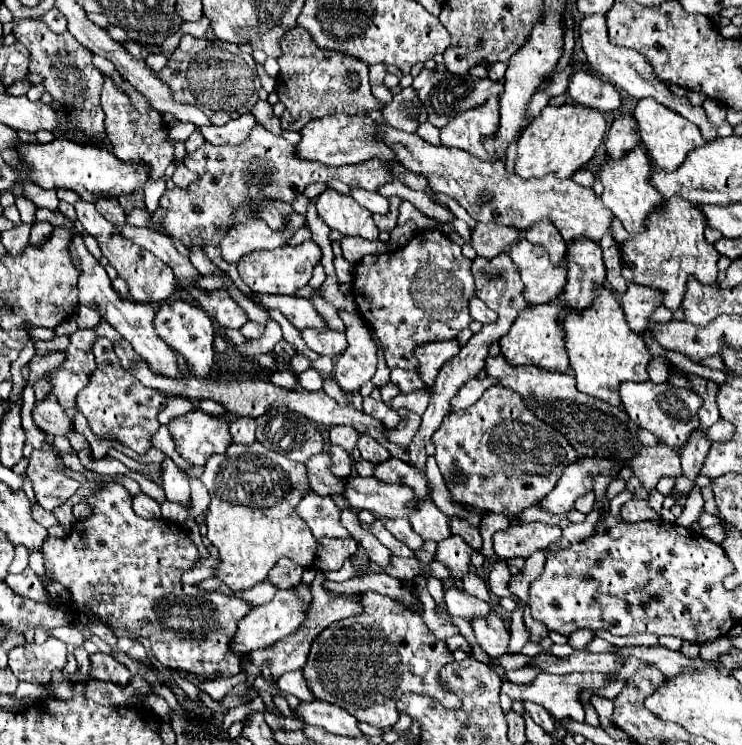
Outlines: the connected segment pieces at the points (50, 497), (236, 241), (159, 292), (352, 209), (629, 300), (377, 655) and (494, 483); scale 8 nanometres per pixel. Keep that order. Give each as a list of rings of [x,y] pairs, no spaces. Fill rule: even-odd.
[[[34,451],[28,459],[28,479],[32,481],[38,503],[52,511],[80,489],[80,481],[62,473],[64,461],[60,451]]]
[[[294,213],[292,225],[288,225],[288,233],[272,233],[272,229],[268,229],[268,225],[264,225],[262,219],[248,221],[248,225],[236,225],[236,229],[232,229],[232,233],[228,233],[224,241],[220,241],[220,255],[226,263],[236,265],[242,257],[246,257],[252,251],[276,249],[284,245],[304,225],[304,221],[304,215]]]
[[[78,201],[74,205],[76,213],[78,213],[78,221],[82,223],[84,231],[88,235],[92,235],[98,241],[98,247],[102,251],[102,255],[110,261],[110,265],[118,271],[118,277],[122,277],[128,283],[130,289],[130,299],[138,301],[138,303],[160,303],[166,301],[172,291],[174,291],[174,273],[168,265],[164,265],[158,257],[154,257],[152,253],[148,253],[144,247],[134,245],[132,241],[124,239],[120,235],[120,231],[108,223],[94,207],[94,203],[88,201]]]
[[[328,189],[316,199],[316,211],[330,229],[340,231],[342,235],[358,235],[368,241],[378,239],[380,231],[372,221],[372,213],[348,195]]]
[[[632,283],[628,285],[626,293],[620,297],[620,303],[632,333],[642,335],[642,331],[646,329],[648,317],[660,307],[660,301],[662,301],[660,291],[648,289],[642,285],[632,285]]]
[[[374,591],[362,593],[360,603],[364,609],[360,615],[330,625],[312,643],[302,675],[314,697],[340,705],[358,721],[368,721],[380,729],[388,729],[398,721],[396,701],[410,691],[436,697],[446,709],[460,709],[458,695],[448,693],[440,681],[440,669],[454,657],[444,641],[438,641],[426,627],[424,619]]]
[[[500,385],[484,391],[484,395],[468,409],[450,411],[444,417],[440,429],[432,435],[432,443],[436,445],[434,457],[444,475],[452,501],[486,509],[488,513],[500,513],[506,517],[518,515],[520,511],[542,501],[556,487],[564,469],[578,459],[572,445],[554,427],[540,421],[536,413],[528,407],[528,401],[524,397]],[[456,475],[462,475],[466,483],[452,485],[450,477],[456,477]]]

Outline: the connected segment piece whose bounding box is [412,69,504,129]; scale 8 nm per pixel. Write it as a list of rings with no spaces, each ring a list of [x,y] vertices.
[[[422,69],[422,73],[414,79],[412,83],[418,99],[422,101],[422,105],[426,107],[426,113],[428,113],[428,121],[442,129],[452,117],[468,111],[468,109],[474,109],[478,105],[484,105],[484,101],[488,101],[488,97],[492,95],[500,95],[504,85],[498,83],[498,81],[492,81],[492,79],[476,79],[472,75],[454,75],[446,69],[438,71],[428,71],[428,69]]]

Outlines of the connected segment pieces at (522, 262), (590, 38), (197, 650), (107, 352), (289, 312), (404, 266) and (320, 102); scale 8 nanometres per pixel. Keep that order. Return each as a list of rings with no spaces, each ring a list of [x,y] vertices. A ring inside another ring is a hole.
[[[526,239],[516,241],[510,249],[510,257],[524,283],[524,299],[530,307],[550,303],[560,295],[566,285],[566,267],[556,269],[548,261],[548,253]]]
[[[586,15],[580,23],[580,39],[582,39],[582,47],[584,47],[584,53],[588,57],[588,63],[592,65],[592,69],[604,77],[606,81],[610,81],[612,85],[616,85],[618,89],[624,89],[628,95],[636,97],[636,99],[644,99],[644,97],[654,97],[658,103],[666,105],[668,109],[680,113],[682,117],[686,117],[688,121],[696,123],[702,131],[702,137],[706,141],[716,141],[718,139],[718,129],[716,125],[712,125],[706,117],[706,111],[704,107],[696,107],[692,105],[686,97],[678,97],[674,95],[660,79],[658,75],[654,73],[652,65],[648,63],[648,59],[634,51],[634,49],[622,49],[622,47],[616,47],[608,41],[608,33],[606,33],[606,17],[604,15]]]
[[[108,483],[104,491],[90,497],[86,503],[92,507],[92,515],[84,519],[84,529],[82,523],[78,523],[68,537],[48,537],[44,541],[46,567],[54,571],[54,581],[70,589],[72,609],[96,615],[116,637],[148,637],[156,659],[166,667],[184,669],[206,681],[238,675],[240,659],[230,653],[228,645],[240,617],[250,609],[234,595],[220,595],[216,591],[204,593],[194,585],[180,585],[180,569],[188,569],[188,565],[194,565],[200,557],[184,527],[166,519],[140,519],[132,511],[132,495],[118,483]]]
[[[98,337],[92,351],[96,355],[96,373],[90,377],[90,383],[78,393],[76,407],[86,413],[88,425],[94,435],[116,437],[120,443],[132,447],[132,451],[146,453],[150,449],[150,437],[160,427],[156,415],[164,409],[166,399],[156,389],[144,387],[132,373],[122,369],[114,353],[114,345],[106,337]]]
[[[258,295],[256,297],[256,303],[260,307],[274,307],[274,309],[280,309],[288,319],[290,323],[298,329],[298,331],[304,331],[304,329],[314,329],[318,333],[322,333],[324,329],[328,329],[324,317],[314,309],[312,301],[308,299],[300,299],[300,297],[292,297],[292,295]]]
[[[426,229],[418,231],[406,247],[382,255],[364,255],[356,265],[352,285],[356,307],[382,345],[390,379],[402,393],[426,389],[418,373],[414,349],[424,343],[456,337],[472,323],[468,315],[468,301],[474,297],[470,263],[462,255],[460,245],[450,241],[442,231]]]
[[[300,27],[288,29],[288,33],[282,35],[280,57],[276,57],[276,61],[280,65],[280,75],[276,77],[276,93],[286,105],[286,111],[280,117],[282,129],[286,131],[300,131],[308,121],[332,113],[364,115],[364,111],[382,109],[380,101],[376,101],[370,93],[368,65],[362,65],[362,61],[352,61],[352,57],[344,57],[344,53],[328,53],[328,49],[316,49],[308,33],[304,33]]]

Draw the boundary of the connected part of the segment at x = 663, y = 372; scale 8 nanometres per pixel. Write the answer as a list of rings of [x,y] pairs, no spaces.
[[[656,357],[648,365],[648,375],[654,383],[666,383],[668,381],[668,361],[666,357]]]

